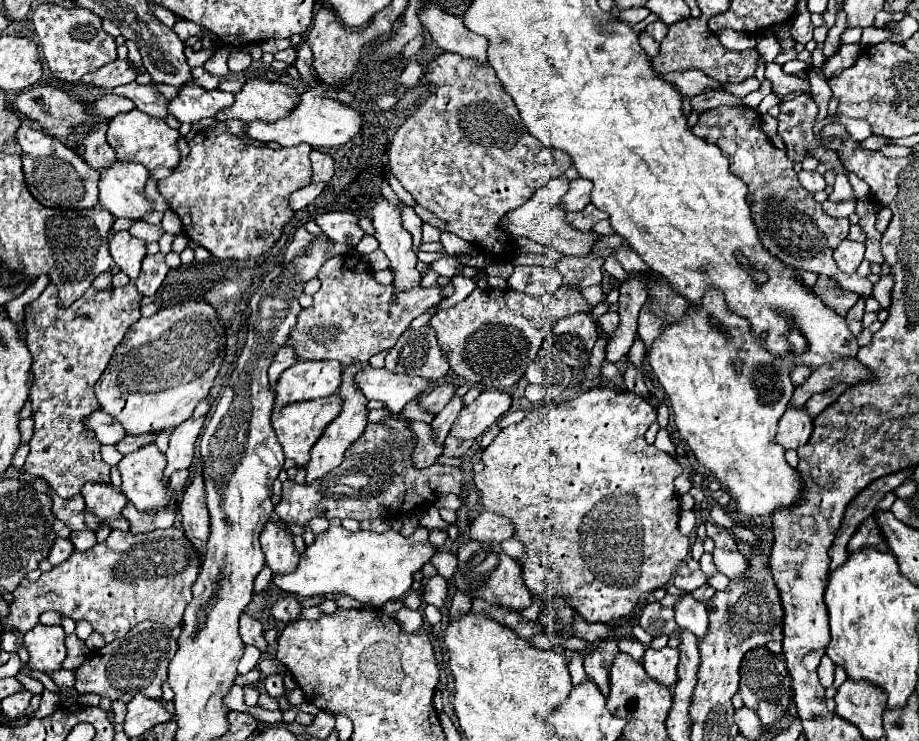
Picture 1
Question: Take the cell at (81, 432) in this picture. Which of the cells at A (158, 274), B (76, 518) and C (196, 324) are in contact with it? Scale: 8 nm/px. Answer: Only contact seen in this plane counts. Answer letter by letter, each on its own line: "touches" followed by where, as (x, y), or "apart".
A: touches (138, 290)
B: touches (56, 491)
C: touches (108, 362)

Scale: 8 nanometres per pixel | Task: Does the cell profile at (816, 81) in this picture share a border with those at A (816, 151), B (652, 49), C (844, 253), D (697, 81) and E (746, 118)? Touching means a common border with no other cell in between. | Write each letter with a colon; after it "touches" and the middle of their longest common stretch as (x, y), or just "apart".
A: touches (815, 104)
B: apart
C: apart
D: apart
E: apart

